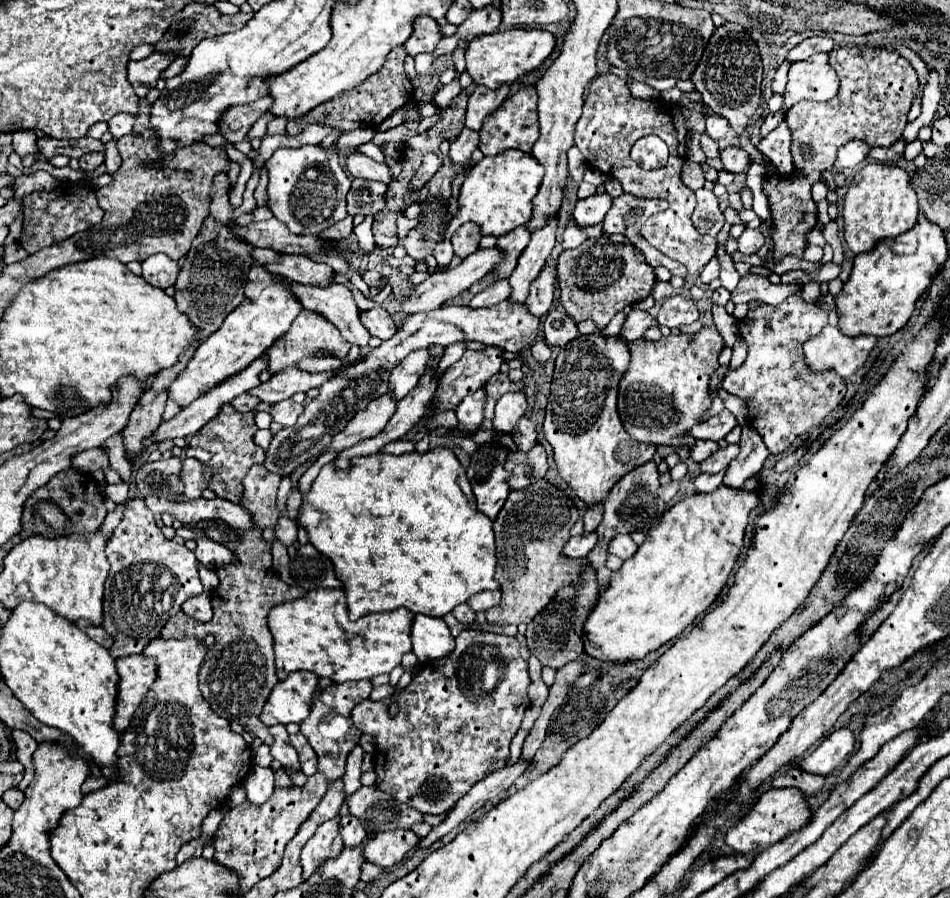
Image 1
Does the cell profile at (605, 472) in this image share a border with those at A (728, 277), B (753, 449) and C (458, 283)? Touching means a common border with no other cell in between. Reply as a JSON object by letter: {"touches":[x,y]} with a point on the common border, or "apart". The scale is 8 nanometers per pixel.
{"A":"apart","B":"apart","C":"apart"}

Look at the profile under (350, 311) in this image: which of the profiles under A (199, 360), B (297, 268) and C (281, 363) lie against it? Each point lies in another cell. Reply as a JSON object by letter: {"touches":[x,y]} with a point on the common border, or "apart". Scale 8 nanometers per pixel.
{"A":{"touches":[296,296]},"B":{"touches":[311,285]},"C":{"touches":[332,323]}}

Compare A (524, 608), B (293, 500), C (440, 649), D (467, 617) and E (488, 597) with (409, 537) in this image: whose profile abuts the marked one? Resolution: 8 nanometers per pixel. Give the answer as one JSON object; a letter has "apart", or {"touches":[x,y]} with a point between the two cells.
{"A":{"touches":[494,555]},"B":{"touches":[298,508]},"C":{"touches":[428,616]},"D":{"touches":[458,604]},"E":{"touches":[482,591]}}

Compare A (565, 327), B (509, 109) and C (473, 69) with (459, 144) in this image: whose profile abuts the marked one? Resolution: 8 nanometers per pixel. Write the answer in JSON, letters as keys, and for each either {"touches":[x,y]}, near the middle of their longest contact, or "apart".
{"A":"apart","B":{"touches":[478,139]},"C":"apart"}

